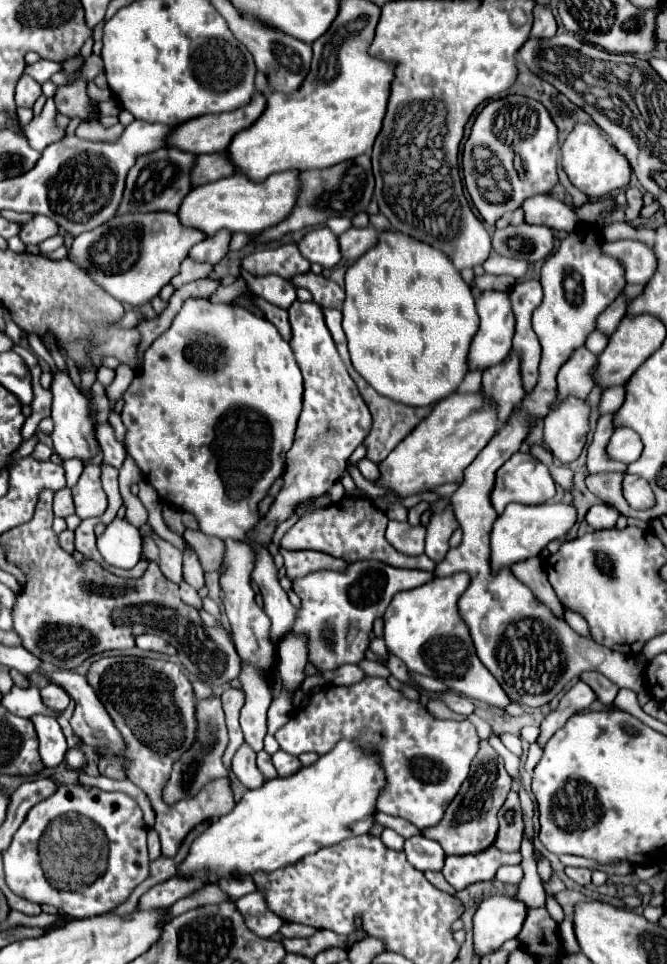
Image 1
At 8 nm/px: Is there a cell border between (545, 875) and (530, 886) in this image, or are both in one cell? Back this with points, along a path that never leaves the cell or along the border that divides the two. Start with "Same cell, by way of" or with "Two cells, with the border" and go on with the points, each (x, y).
Two cells, with the border (534, 848), (534, 855), (537, 857), (536, 863), (538, 874), (540, 876), (540, 879), (542, 880), (542, 884), (544, 885)

